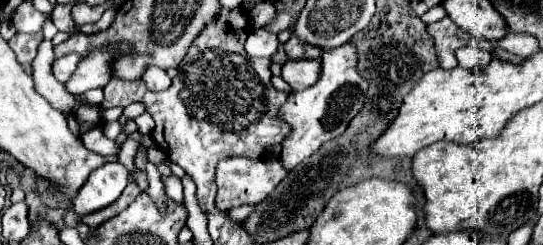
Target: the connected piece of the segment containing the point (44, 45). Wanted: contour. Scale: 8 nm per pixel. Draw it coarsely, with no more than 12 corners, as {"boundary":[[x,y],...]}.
{"boundary":[[44,39],[32,61],[34,87],[64,115],[76,97],[52,75],[54,45]]}

